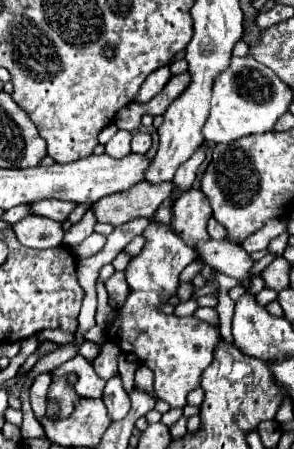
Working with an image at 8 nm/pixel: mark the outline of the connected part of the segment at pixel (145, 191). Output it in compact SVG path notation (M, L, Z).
M142 180L124 192L116 192L102 198L98 204L92 206L92 212L96 214L98 222L108 222L112 226L126 224L140 216L152 218L158 206L166 198L170 198L174 188L176 186L172 182L150 184Z

